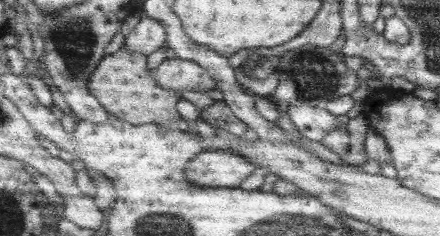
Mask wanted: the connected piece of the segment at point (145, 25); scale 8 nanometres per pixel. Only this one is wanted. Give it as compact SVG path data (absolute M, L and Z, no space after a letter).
M145 18L137 24L137 28L125 36L125 44L123 50L129 52L141 52L145 56L149 56L151 52L157 50L165 50L165 42L167 42L167 26L159 20L153 18Z

